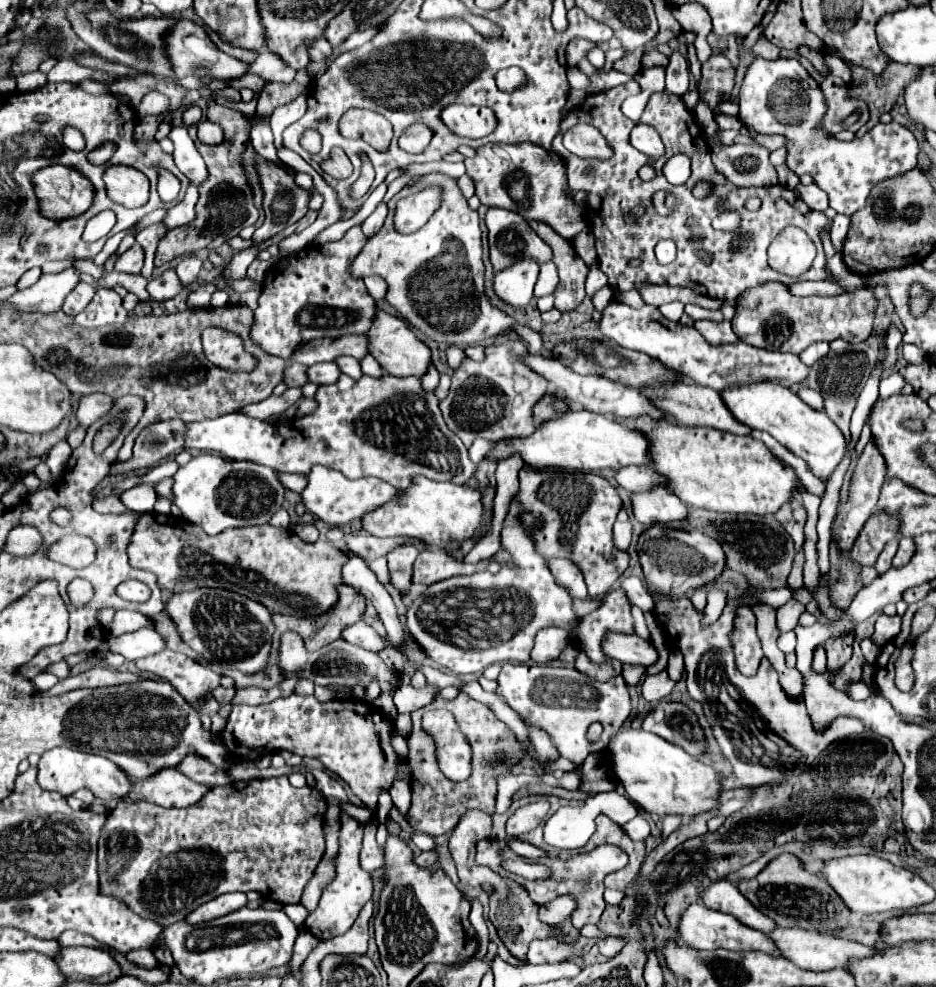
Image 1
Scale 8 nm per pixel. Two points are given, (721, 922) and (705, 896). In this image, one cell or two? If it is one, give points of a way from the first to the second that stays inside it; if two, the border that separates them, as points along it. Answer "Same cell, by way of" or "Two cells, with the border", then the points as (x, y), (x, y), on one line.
Two cells, with the border (698, 902), (704, 903), (705, 907), (709, 909), (733, 915), (735, 919), (744, 923), (747, 927), (752, 927), (757, 931), (765, 933)

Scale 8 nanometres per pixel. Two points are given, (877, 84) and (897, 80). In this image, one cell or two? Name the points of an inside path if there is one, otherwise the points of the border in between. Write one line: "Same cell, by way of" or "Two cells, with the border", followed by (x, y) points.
Same cell, by way of (887, 81)

